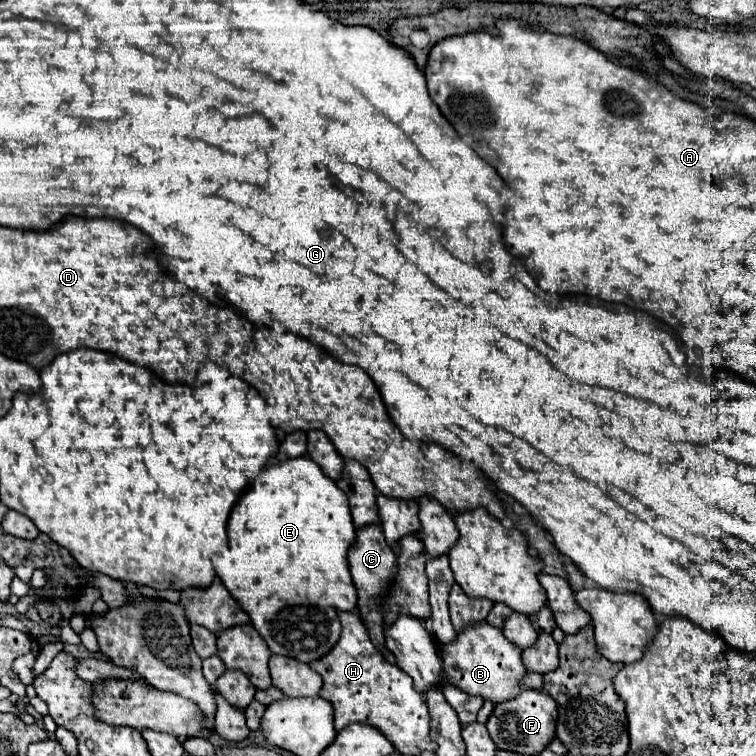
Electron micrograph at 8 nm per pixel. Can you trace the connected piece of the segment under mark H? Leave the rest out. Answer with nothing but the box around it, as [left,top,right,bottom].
[311,613,435,755]

